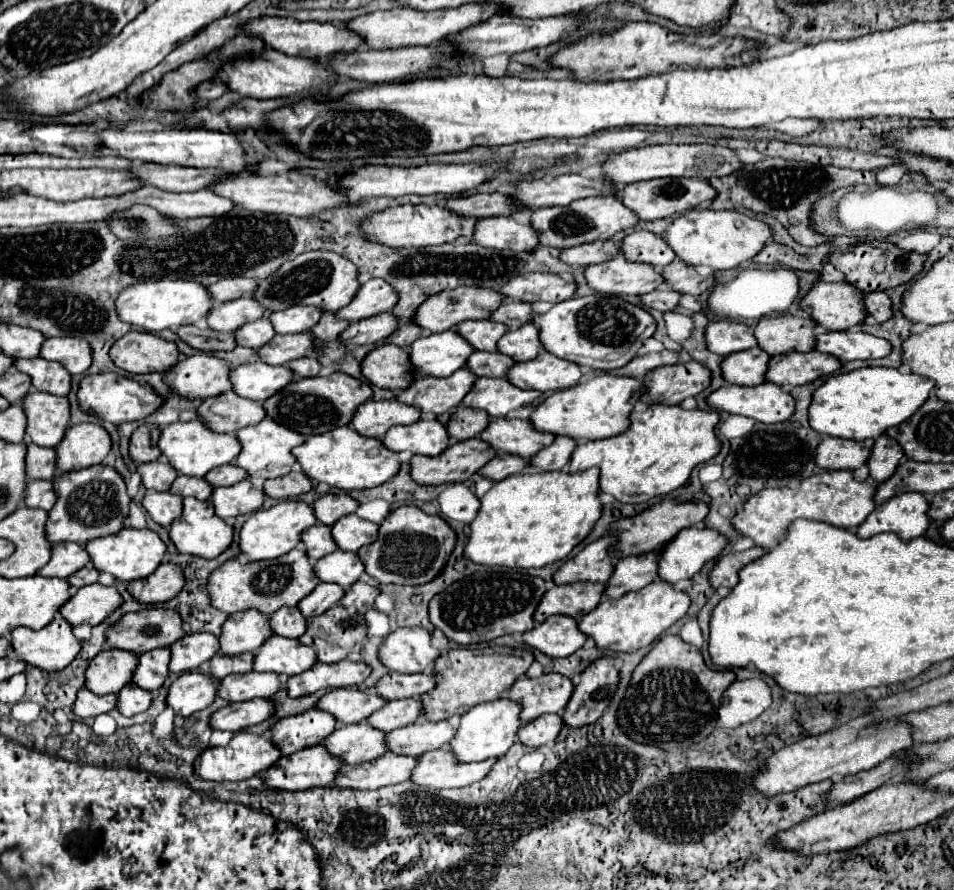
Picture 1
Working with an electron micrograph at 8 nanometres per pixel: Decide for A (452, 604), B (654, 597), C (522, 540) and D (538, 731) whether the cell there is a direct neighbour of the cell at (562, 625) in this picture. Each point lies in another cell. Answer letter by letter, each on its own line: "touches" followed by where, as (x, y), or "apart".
A: touches (528, 630)
B: touches (581, 631)
C: apart
D: apart

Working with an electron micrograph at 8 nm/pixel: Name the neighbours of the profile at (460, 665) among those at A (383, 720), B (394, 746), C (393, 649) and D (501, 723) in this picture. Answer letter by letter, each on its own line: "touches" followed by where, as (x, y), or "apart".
A: touches (421, 707)
B: touches (433, 721)
C: touches (433, 661)
D: touches (480, 703)

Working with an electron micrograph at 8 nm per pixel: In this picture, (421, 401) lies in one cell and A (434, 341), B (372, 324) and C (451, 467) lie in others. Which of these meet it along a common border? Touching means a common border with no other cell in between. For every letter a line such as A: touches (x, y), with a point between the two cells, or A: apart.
A: touches (439, 378)
B: apart
C: apart

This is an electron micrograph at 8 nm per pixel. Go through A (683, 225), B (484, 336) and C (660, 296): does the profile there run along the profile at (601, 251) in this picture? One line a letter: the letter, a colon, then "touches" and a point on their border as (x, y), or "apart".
A: apart
B: apart
C: apart

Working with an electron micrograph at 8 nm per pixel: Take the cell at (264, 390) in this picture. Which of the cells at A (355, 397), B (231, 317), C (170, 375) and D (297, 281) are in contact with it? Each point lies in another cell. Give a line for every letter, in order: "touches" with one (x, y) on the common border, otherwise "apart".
A: touches (277, 391)
B: apart
C: touches (229, 379)
D: apart

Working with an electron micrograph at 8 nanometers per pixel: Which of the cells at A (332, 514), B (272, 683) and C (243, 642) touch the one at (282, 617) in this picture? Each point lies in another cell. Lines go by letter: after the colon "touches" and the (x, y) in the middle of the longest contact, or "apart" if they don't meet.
A: apart
B: apart
C: touches (269, 626)

